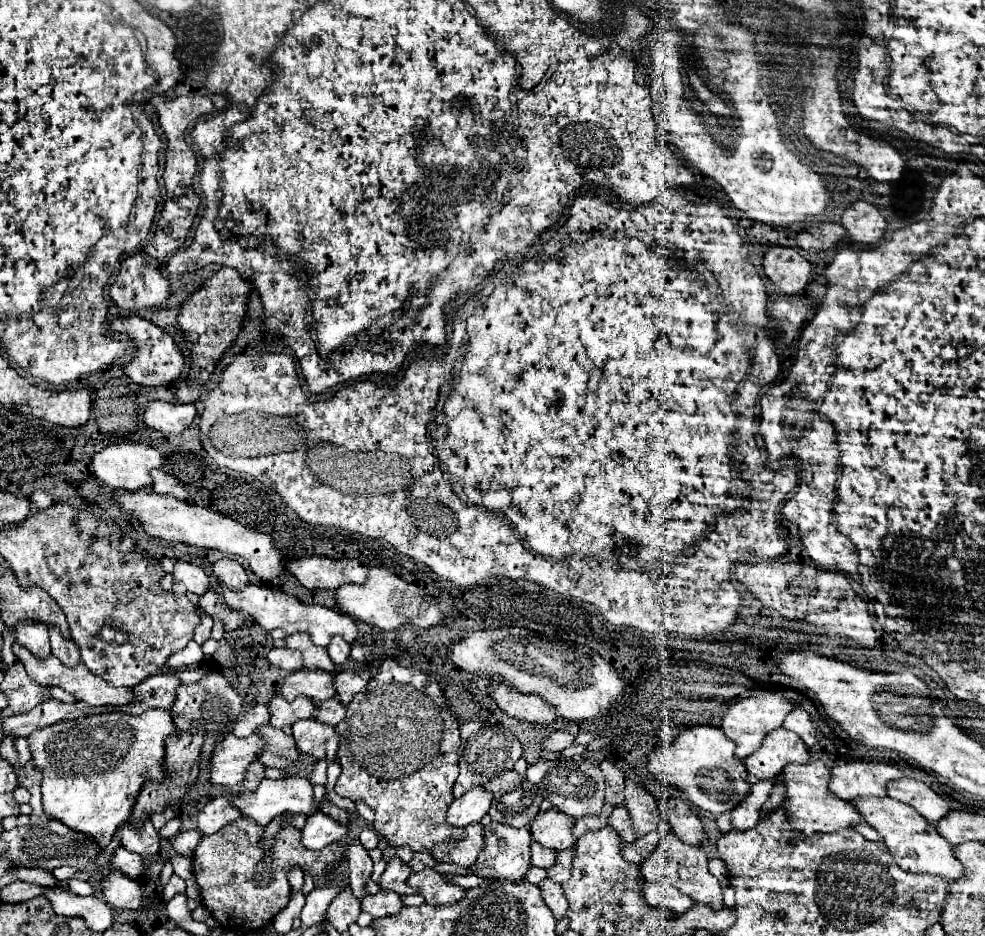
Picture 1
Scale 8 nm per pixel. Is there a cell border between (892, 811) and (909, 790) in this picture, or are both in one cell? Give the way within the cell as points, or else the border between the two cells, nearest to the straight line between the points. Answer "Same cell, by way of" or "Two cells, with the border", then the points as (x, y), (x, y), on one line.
Two cells, with the border (886, 795), (900, 803), (912, 806), (918, 812), (918, 815), (923, 816), (929, 824), (934, 825)

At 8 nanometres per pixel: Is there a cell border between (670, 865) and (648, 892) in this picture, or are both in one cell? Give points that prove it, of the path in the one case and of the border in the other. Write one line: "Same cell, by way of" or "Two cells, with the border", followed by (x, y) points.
Two cells, with the border (659, 883), (673, 885), (677, 890), (692, 898), (694, 904)

